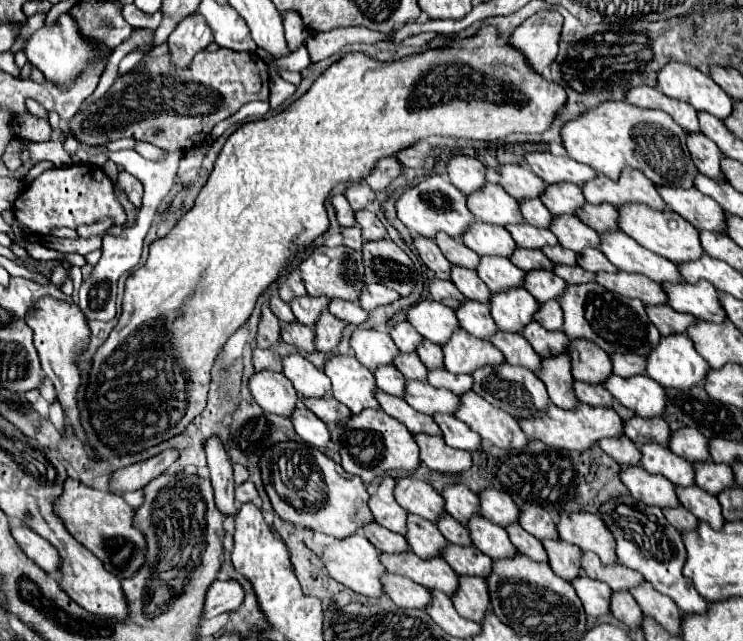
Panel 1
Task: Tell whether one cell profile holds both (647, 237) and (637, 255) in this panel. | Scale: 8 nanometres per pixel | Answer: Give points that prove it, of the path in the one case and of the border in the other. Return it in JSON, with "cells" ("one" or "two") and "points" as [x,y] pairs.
{"cells":"two","points":[[619,230],[632,237],[642,247],[677,264]]}

